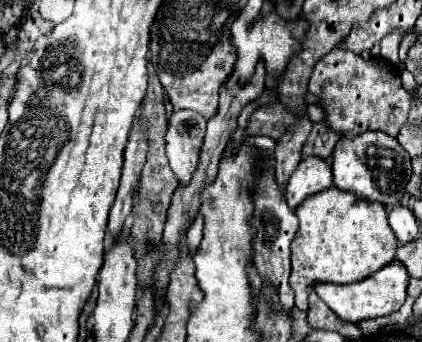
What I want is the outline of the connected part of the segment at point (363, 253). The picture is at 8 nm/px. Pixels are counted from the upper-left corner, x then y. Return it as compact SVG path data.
M332 186L332 188L326 188L318 194L306 198L306 202L302 202L296 208L296 216L300 220L300 226L298 226L298 232L296 232L294 242L292 242L290 286L294 288L294 296L296 296L294 304L300 310L308 310L308 290L312 286L316 286L320 282L352 284L352 282L358 282L358 280L372 276L378 268L384 268L388 262L394 260L398 240L394 238L394 232L390 230L388 214L386 214L384 206L378 202L360 200L356 194L344 192L344 190L338 190Z

